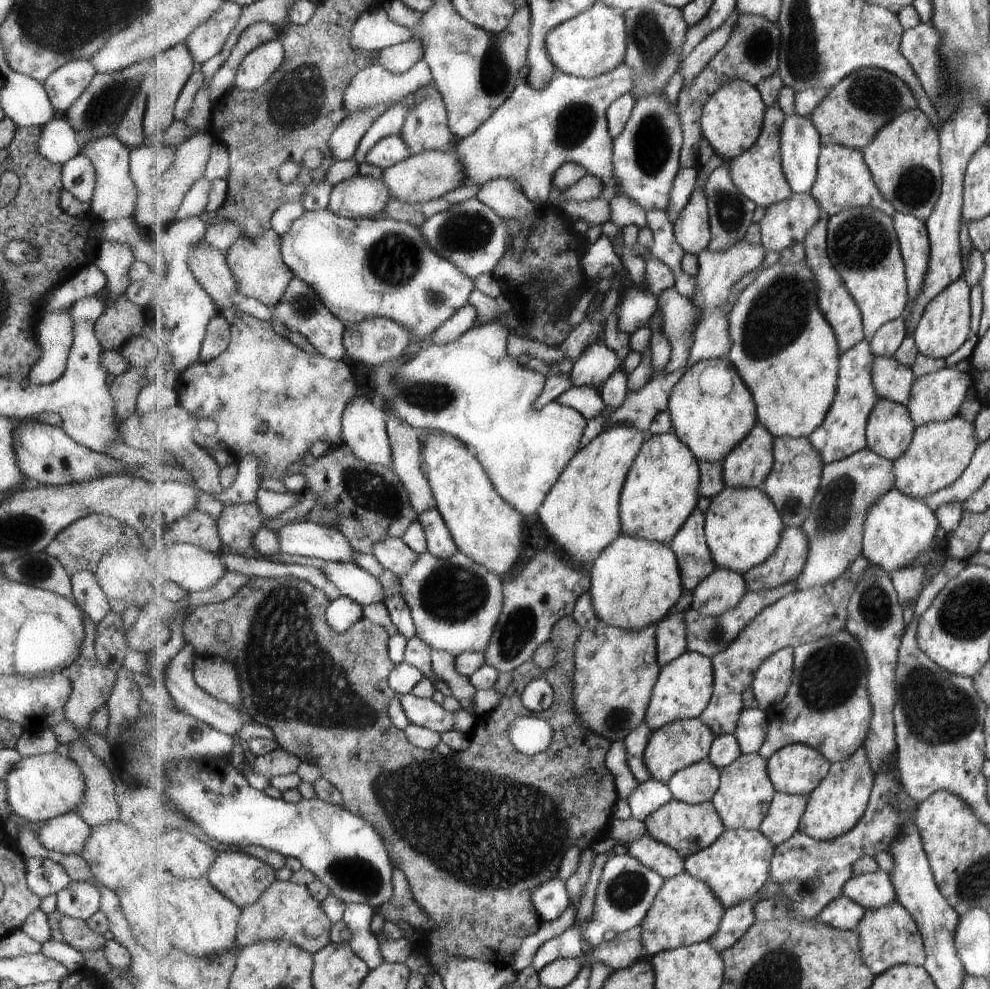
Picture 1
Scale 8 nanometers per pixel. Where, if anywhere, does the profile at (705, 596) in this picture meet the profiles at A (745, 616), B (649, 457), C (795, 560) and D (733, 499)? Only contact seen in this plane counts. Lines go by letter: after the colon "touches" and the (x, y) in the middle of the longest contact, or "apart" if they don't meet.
A: touches (721, 613)
B: apart
C: touches (745, 581)
D: touches (731, 569)

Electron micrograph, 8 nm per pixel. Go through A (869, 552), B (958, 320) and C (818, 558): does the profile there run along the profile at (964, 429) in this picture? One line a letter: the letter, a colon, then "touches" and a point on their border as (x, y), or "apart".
A: touches (906, 494)
B: apart
C: touches (894, 474)

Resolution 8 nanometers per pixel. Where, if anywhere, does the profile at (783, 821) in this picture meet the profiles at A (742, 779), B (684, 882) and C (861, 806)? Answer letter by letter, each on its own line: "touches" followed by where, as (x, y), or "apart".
A: touches (769, 810)
B: apart
C: touches (804, 812)

